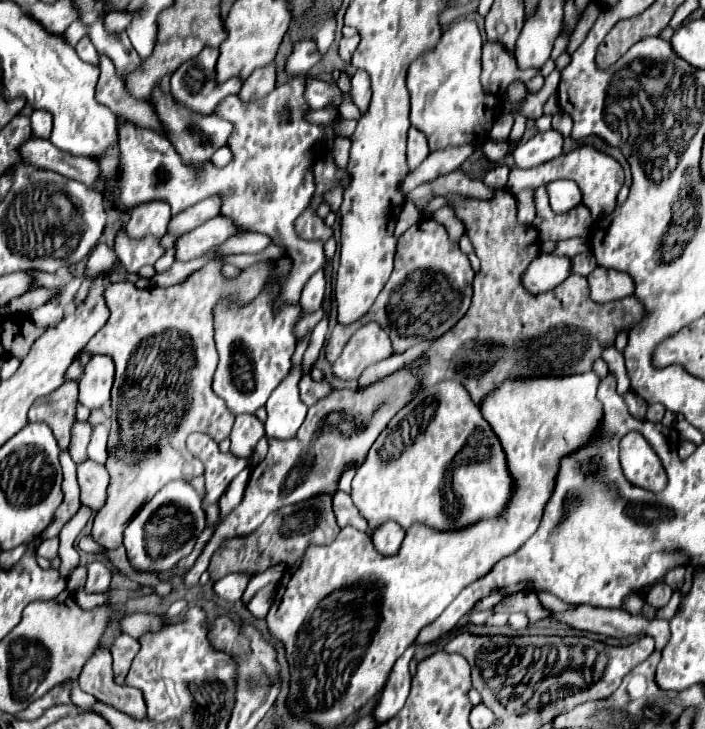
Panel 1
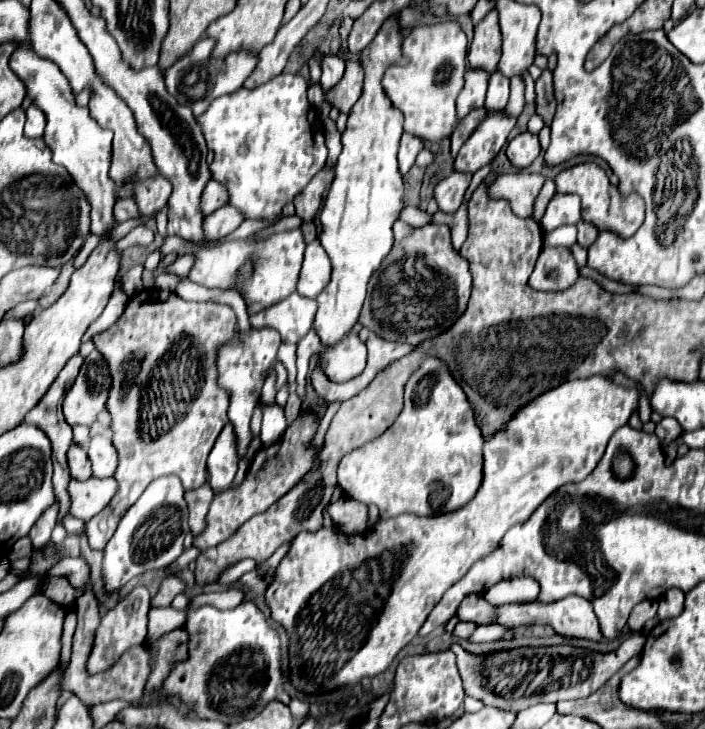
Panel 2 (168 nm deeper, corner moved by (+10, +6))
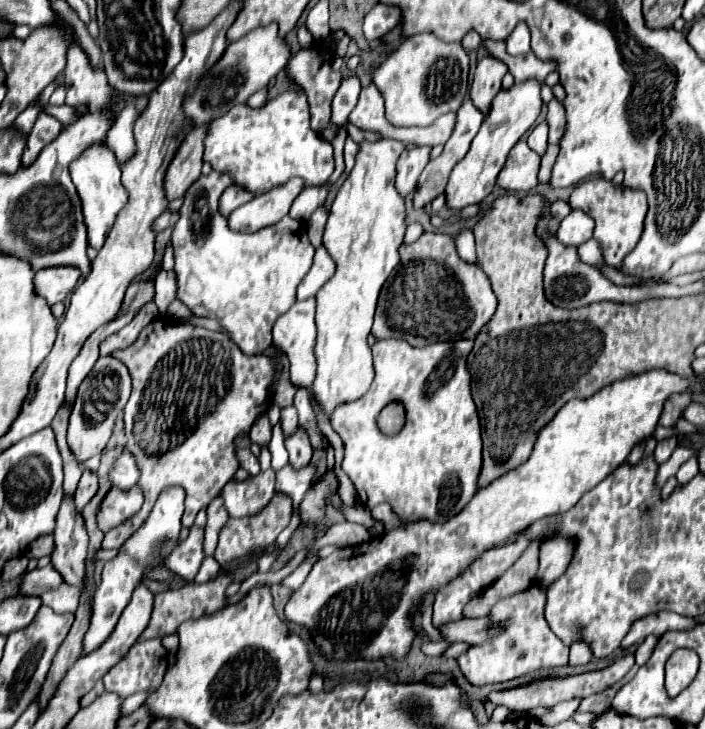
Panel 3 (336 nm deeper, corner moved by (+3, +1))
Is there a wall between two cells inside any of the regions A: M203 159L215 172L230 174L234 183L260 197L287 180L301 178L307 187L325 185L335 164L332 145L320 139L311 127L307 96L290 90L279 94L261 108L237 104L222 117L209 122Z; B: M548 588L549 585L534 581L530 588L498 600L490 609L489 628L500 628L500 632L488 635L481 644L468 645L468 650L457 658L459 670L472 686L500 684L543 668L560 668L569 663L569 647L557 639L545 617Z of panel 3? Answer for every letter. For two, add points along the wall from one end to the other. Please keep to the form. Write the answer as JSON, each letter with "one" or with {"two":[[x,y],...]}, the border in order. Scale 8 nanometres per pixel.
{"A":"one","B":"one"}

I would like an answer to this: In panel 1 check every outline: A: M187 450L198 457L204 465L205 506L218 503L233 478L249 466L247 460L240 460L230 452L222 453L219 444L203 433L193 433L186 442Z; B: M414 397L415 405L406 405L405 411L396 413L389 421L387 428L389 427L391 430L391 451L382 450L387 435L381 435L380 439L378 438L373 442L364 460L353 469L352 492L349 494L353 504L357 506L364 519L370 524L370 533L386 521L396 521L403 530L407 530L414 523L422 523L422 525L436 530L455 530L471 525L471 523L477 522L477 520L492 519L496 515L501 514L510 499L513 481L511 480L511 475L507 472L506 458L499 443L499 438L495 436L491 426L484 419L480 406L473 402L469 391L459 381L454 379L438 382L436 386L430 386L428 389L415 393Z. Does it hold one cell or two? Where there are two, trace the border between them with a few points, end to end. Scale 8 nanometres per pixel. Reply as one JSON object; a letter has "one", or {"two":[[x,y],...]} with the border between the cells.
{"A":"one","B":"one"}

